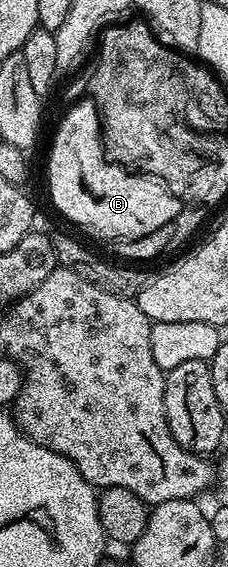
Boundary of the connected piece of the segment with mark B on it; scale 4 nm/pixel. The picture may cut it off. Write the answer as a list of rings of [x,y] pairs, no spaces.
[[[83,96],[66,115],[58,122],[58,131],[50,142],[50,159],[46,162],[46,178],[50,181],[50,198],[54,206],[70,222],[99,234],[109,240],[125,240],[148,236],[148,232],[156,232],[164,225],[174,221],[182,210],[183,203],[179,195],[170,198],[166,190],[158,190],[151,182],[141,182],[138,178],[130,178],[122,170],[114,170],[114,166],[106,166],[102,154],[98,154],[98,146],[102,143],[99,133],[99,120],[95,99]]]

